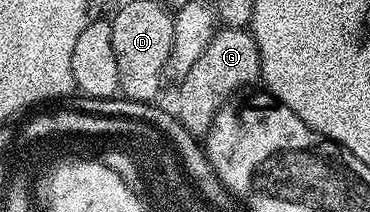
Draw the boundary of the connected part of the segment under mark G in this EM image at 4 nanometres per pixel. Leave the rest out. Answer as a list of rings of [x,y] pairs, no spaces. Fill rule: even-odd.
[[[218,27],[191,70],[180,77],[175,116],[193,137],[204,137],[219,109],[230,103],[240,88],[260,80],[261,59],[252,32],[248,28]]]

